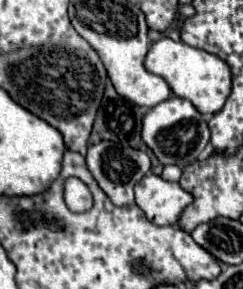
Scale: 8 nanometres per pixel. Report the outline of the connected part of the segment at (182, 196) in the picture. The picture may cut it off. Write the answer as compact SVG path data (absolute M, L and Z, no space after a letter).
M156 174L144 176L134 192L136 204L144 210L146 218L158 226L176 226L180 214L192 204L192 194L178 182L168 182Z

